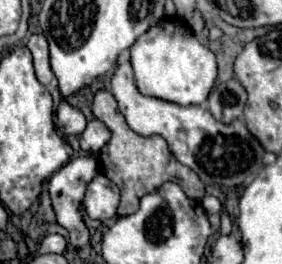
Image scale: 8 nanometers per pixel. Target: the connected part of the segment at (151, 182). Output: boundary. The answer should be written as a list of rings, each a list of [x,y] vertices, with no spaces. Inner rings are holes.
[[[100,89],[94,93],[92,113],[112,133],[110,141],[100,151],[100,165],[102,165],[102,173],[122,189],[122,201],[118,207],[118,215],[134,213],[138,209],[140,197],[146,193],[154,193],[166,181],[178,183],[184,189],[184,193],[188,193],[188,197],[192,197],[196,201],[200,201],[206,195],[206,187],[200,181],[200,177],[196,177],[196,173],[192,173],[192,169],[188,169],[186,165],[178,165],[178,161],[172,157],[164,137],[160,137],[160,135],[142,137],[128,127],[128,123],[126,123],[124,115],[120,113],[118,103],[116,103],[110,89]]]

